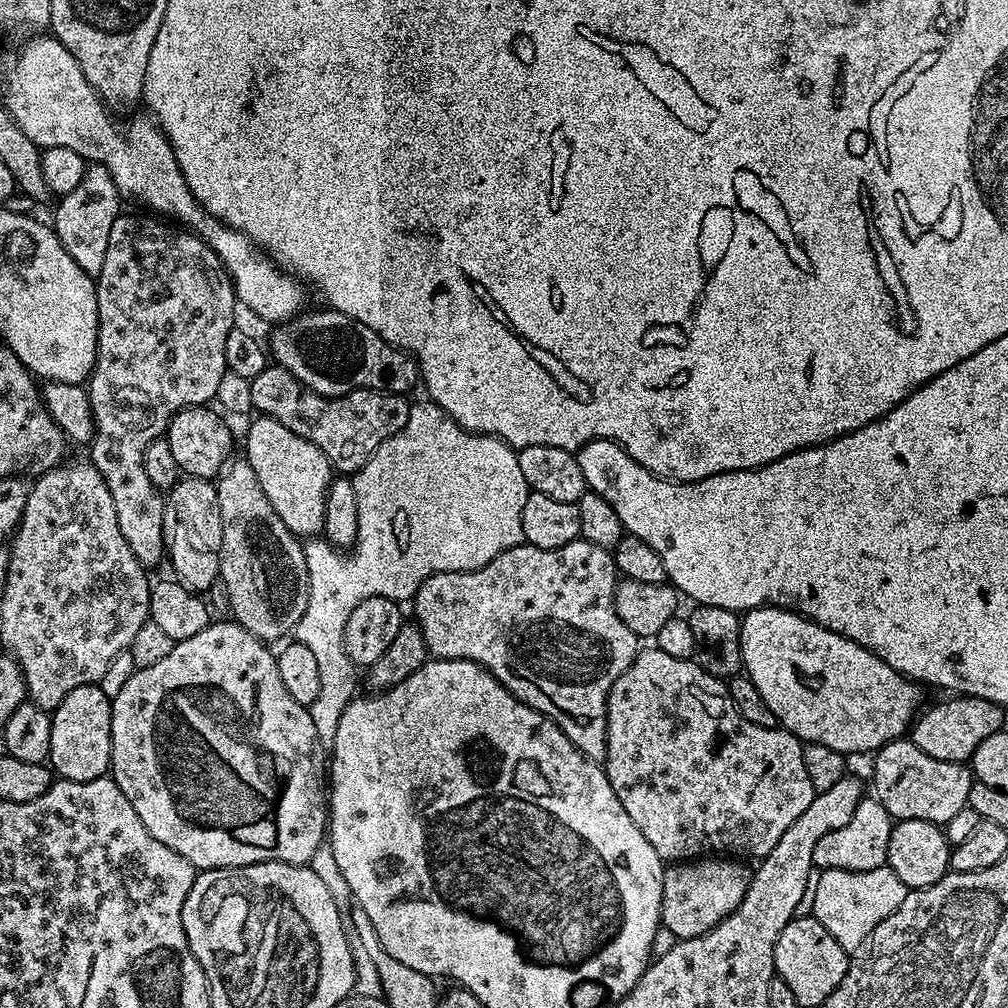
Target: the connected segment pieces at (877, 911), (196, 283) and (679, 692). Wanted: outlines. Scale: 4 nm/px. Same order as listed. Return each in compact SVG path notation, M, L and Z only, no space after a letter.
M887 866L865 872L825 868L819 875L815 877L810 892L810 914L822 922L826 930L830 930L834 942L838 942L838 946L842 946L842 950L849 954L855 953L855 948L863 949L869 943L878 922L890 918L890 914L902 906L902 898L906 898L910 891L902 878L898 878L898 874L894 874L894 870Z
M117 216L114 226L110 226L110 242L106 246L106 259L102 261L102 270L95 277L96 297L98 298L98 346L96 347L96 361L92 367L92 374L86 381L88 401L92 407L92 417L96 423L96 434L92 437L90 445L90 463L102 474L106 482L106 490L110 490L110 498L114 498L114 514L118 514L118 530L122 530L122 538L134 550L134 558L144 565L145 569L152 570L159 560L166 556L164 547L164 501L161 489L153 486L150 478L146 478L144 466L144 451L150 442L161 439L168 431L168 422L175 412L181 412L183 408L194 408L207 405L215 401L216 391L222 383L224 373L228 371L226 366L226 338L232 333L236 320L236 308L238 301L236 289L232 286L232 280L220 259L214 254L211 246L204 243L199 236L188 230L175 232L164 224L155 224L144 216Z
M649 646L648 649L637 651L634 662L622 674L622 678L618 678L614 682L614 686L608 695L608 713L606 714L606 758L602 761L602 771L608 776L608 787L614 790L616 802L622 806L622 810L626 814L630 814L630 822L632 826L640 831L640 836L646 838L646 842L650 846L654 846L657 857L665 862L691 862L697 858L703 857L705 854L736 854L732 852L741 852L744 856L756 856L755 858L763 858L770 854L770 850L774 850L774 846L778 846L778 838L782 838L782 834L786 834L786 830L790 830L790 826L794 826L794 818L798 818L798 814L802 814L802 810L806 810L806 806L810 806L810 802L816 796L814 786L810 786L810 778L806 774L806 762L804 761L804 744L792 732L787 732L785 728L779 726L774 728L763 728L762 726L754 726L754 722L746 722L746 718L742 718L742 714L738 714L738 706L734 706L732 695L728 693L728 685L721 677L711 676L706 670L702 670L695 659L679 660L678 658L670 658L670 654L666 654L662 649L655 646Z

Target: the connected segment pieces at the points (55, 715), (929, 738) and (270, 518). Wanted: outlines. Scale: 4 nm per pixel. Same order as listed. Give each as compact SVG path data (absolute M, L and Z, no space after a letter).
M83 684L78 690L70 690L57 708L51 709L52 725L50 726L50 750L48 760L50 767L61 780L90 782L105 775L112 762L112 702L99 684Z
M957 695L948 698L945 704L927 708L917 715L910 729L910 739L914 746L918 746L918 750L922 750L922 754L930 754L930 758L938 758L942 762L964 764L971 761L974 750L978 750L981 742L1005 727L1005 709L982 698Z
M246 458L229 459L228 463L215 477L218 494L218 510L222 514L222 550L220 551L219 583L224 583L224 592L228 595L228 608L231 619L241 624L250 634L259 640L273 642L283 641L284 635L295 633L302 614L306 614L308 601L308 571L304 557L304 544L293 536L286 522L278 518L274 506L270 506L270 498L262 494L262 482L254 475L254 470Z

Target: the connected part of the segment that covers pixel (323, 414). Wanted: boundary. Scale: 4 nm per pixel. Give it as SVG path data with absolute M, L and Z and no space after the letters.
M269 363L258 378L250 380L250 402L261 416L282 422L286 430L294 430L298 438L314 442L322 454L340 474L355 474L363 468L367 460L378 450L386 438L398 434L408 421L409 401L394 392L377 392L374 388L356 388L345 396L323 396L310 390L290 370L281 364Z

